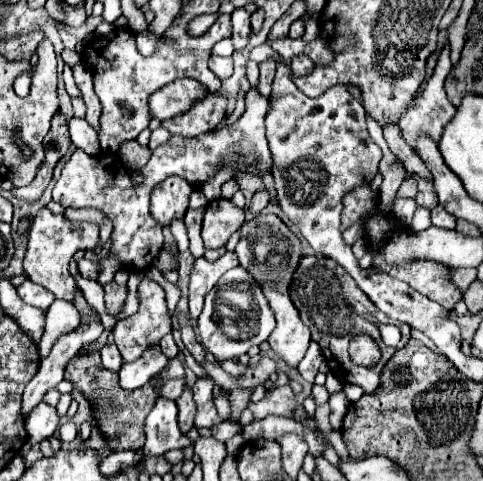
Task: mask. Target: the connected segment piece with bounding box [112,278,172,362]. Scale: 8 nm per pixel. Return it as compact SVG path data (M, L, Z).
M144 278L140 282L138 292L140 292L138 312L134 316L130 316L130 318L118 320L116 326L114 326L114 332L112 332L124 362L138 360L138 356L144 352L144 348L148 348L148 344L158 344L164 334L172 332L172 320L168 316L168 306L166 306L166 296L164 296L162 286L158 282L154 282L154 280L150 280L150 278Z

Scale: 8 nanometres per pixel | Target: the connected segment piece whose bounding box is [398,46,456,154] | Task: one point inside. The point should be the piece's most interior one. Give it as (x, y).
(432, 111)

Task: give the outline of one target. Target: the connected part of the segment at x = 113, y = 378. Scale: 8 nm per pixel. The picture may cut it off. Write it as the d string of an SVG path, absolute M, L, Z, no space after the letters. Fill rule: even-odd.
M94 354L94 358L72 358L66 368L66 380L70 380L74 388L80 390L90 402L96 426L108 440L110 450L140 450L144 446L144 420L156 402L156 380L150 380L142 388L126 392L118 384L118 374L102 366L100 354Z

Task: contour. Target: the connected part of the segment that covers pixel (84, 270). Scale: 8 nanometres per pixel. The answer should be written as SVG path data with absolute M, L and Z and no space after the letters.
M80 260L78 262L78 270L80 270L80 274L84 276L84 278L92 278L92 280L96 280L96 276L98 276L98 262L96 260Z

